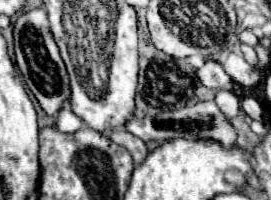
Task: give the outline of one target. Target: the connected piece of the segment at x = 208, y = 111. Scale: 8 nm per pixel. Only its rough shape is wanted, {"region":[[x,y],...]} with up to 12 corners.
{"region":[[214,101],[130,117],[142,141],[216,139],[236,143],[236,129]]}

